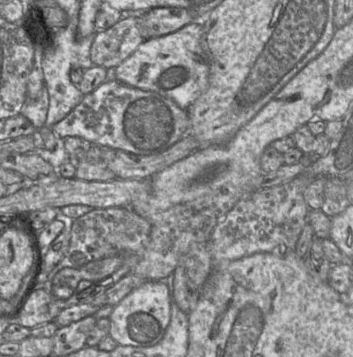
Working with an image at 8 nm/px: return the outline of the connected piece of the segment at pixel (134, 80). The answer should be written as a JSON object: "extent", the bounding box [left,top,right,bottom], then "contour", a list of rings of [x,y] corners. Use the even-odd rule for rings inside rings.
{"extent":[113,20,209,109],"contour":[[[200,20],[175,32],[145,40],[114,68],[113,77],[125,85],[154,91],[171,98],[180,108],[187,109],[208,85],[209,66],[201,45],[202,35]]]}

